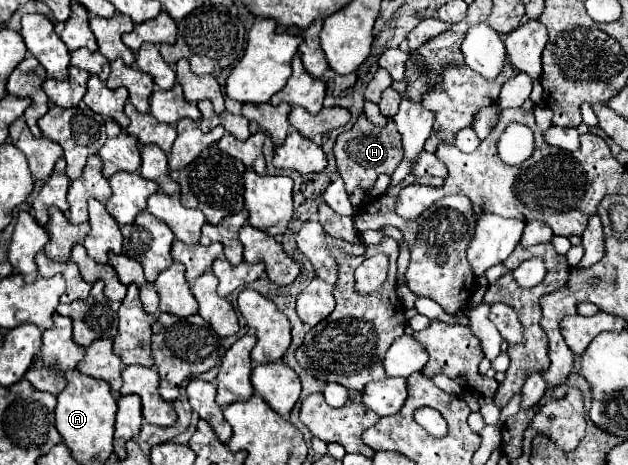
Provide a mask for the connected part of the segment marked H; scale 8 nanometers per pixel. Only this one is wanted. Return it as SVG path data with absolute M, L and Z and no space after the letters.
M361 115L357 119L357 123L343 131L339 137L337 137L337 143L333 147L335 151L335 157L337 157L337 169L339 169L339 175L343 177L345 181L345 189L349 193L353 193L357 187L361 187L363 191L369 191L375 183L375 179L381 175L381 173L387 173L391 175L395 171L395 167L401 163L403 159L403 149L401 149L401 135L397 133L397 127L393 123L393 119L389 119L387 127L383 129L377 129L369 123L369 119L365 115Z

